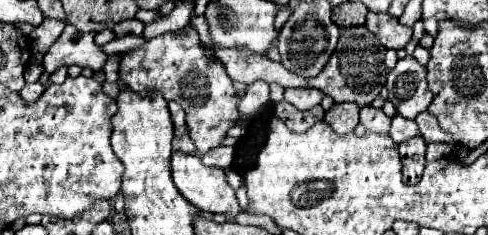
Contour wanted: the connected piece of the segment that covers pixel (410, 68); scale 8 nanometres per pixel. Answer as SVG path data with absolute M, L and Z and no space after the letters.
M404 57L396 63L396 67L388 73L386 89L388 89L388 101L396 107L396 113L406 119L416 119L416 115L426 111L432 101L432 91L426 83L426 69L414 57Z

